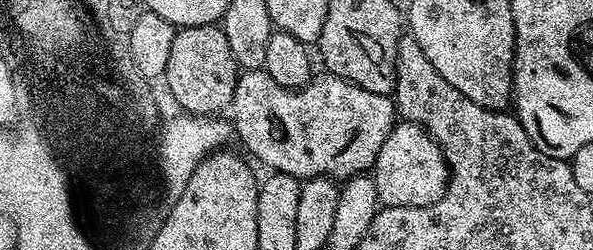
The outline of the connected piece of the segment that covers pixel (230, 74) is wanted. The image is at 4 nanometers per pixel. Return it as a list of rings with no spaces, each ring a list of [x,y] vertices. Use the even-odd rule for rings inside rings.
[[[214,24],[212,26],[183,26],[180,27],[175,36],[175,41],[171,43],[171,56],[167,60],[167,68],[165,69],[165,76],[163,79],[164,88],[170,89],[171,94],[175,100],[178,101],[180,109],[189,116],[217,116],[222,112],[220,110],[228,111],[233,104],[233,93],[235,92],[235,84],[237,83],[237,75],[239,73],[239,67],[235,56],[231,56],[231,48],[227,44],[227,36],[221,30],[220,25]]]

